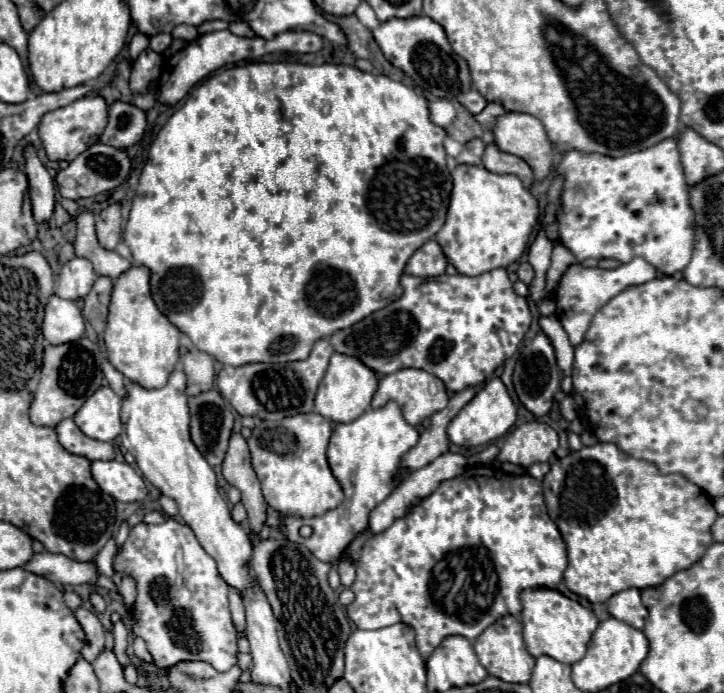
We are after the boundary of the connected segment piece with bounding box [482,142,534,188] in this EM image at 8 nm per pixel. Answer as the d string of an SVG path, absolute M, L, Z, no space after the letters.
M492 142L486 146L486 152L484 152L482 162L484 162L484 168L490 170L490 172L518 176L524 182L526 188L530 188L532 182L534 182L532 180L532 170L530 170L530 166L522 158L512 156L512 154L506 154L506 152L500 152L496 148L496 144L492 144Z

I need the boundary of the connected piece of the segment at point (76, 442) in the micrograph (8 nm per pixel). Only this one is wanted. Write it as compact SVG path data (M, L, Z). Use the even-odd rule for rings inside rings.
M72 418L62 420L62 422L56 426L56 434L58 434L60 444L62 444L68 452L78 454L78 456L84 456L84 458L88 458L90 462L94 462L94 460L112 460L112 458L114 458L114 446L112 446L112 444L100 442L100 440L94 440L94 438L88 438L88 436L74 424Z

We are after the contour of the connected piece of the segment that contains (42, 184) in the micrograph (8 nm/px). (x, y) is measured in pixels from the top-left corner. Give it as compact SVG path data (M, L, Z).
M34 144L24 146L24 174L28 176L28 190L34 208L34 218L38 222L48 222L54 212L54 182L44 164L38 158L38 150Z

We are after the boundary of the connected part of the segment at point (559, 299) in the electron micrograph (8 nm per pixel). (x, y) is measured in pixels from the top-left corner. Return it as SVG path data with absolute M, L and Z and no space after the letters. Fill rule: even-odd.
M634 258L614 270L602 270L602 268L584 268L580 264L572 264L558 288L554 290L552 298L556 300L556 316L562 322L564 330L568 332L568 338L572 342L572 346L578 346L584 340L584 334L592 322L592 316L608 302L612 300L616 294L620 294L624 288L632 286L632 284L642 284L648 282L656 276L656 268L652 268L652 264L648 264L644 258Z

